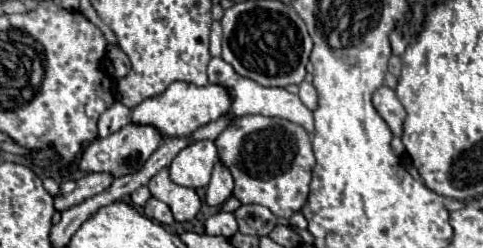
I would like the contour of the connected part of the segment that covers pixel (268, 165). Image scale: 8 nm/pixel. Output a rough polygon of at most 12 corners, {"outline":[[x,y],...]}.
{"outline":[[237,118],[215,140],[233,196],[289,218],[315,156],[303,126]]}

